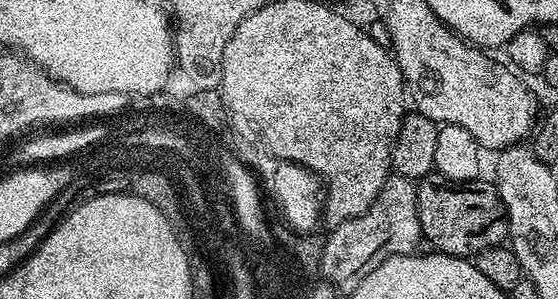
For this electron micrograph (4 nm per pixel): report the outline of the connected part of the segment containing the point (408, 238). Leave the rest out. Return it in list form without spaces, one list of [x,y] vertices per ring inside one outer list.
[[[389,176],[386,184],[378,192],[374,204],[370,204],[370,208],[366,208],[366,212],[362,212],[362,216],[358,216],[354,220],[346,220],[334,229],[338,242],[350,246],[348,250],[344,250],[342,258],[346,254],[364,258],[370,252],[374,252],[380,244],[382,244],[382,252],[389,260],[399,254],[413,253],[419,247],[416,245],[421,245],[422,242],[414,182],[409,178]]]

